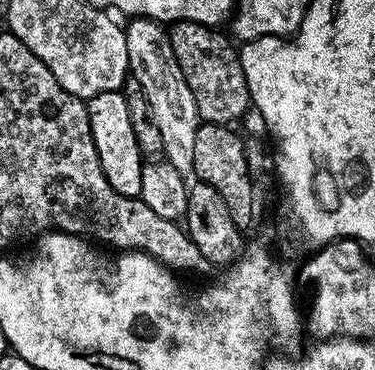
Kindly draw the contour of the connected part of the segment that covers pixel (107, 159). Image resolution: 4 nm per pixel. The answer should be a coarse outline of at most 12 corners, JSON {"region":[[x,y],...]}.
{"region":[[122,92],[93,95],[87,127],[105,179],[138,197],[145,160]]}

